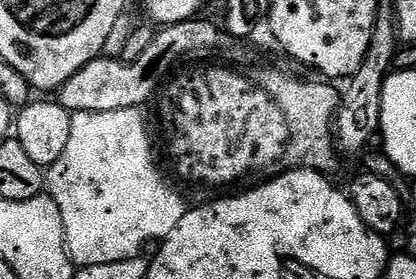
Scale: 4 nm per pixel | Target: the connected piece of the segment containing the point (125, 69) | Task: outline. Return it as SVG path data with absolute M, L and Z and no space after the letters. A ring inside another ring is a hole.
M201 20L180 21L158 28L151 39L151 47L147 47L147 51L143 51L143 55L139 55L139 59L134 61L100 56L96 61L87 63L61 86L59 103L72 114L123 111L144 106L144 101L162 88L163 82L170 76L168 73L172 65L179 64L184 57L189 57L192 53L217 49L227 41L226 34L218 26L217 30L211 22Z

